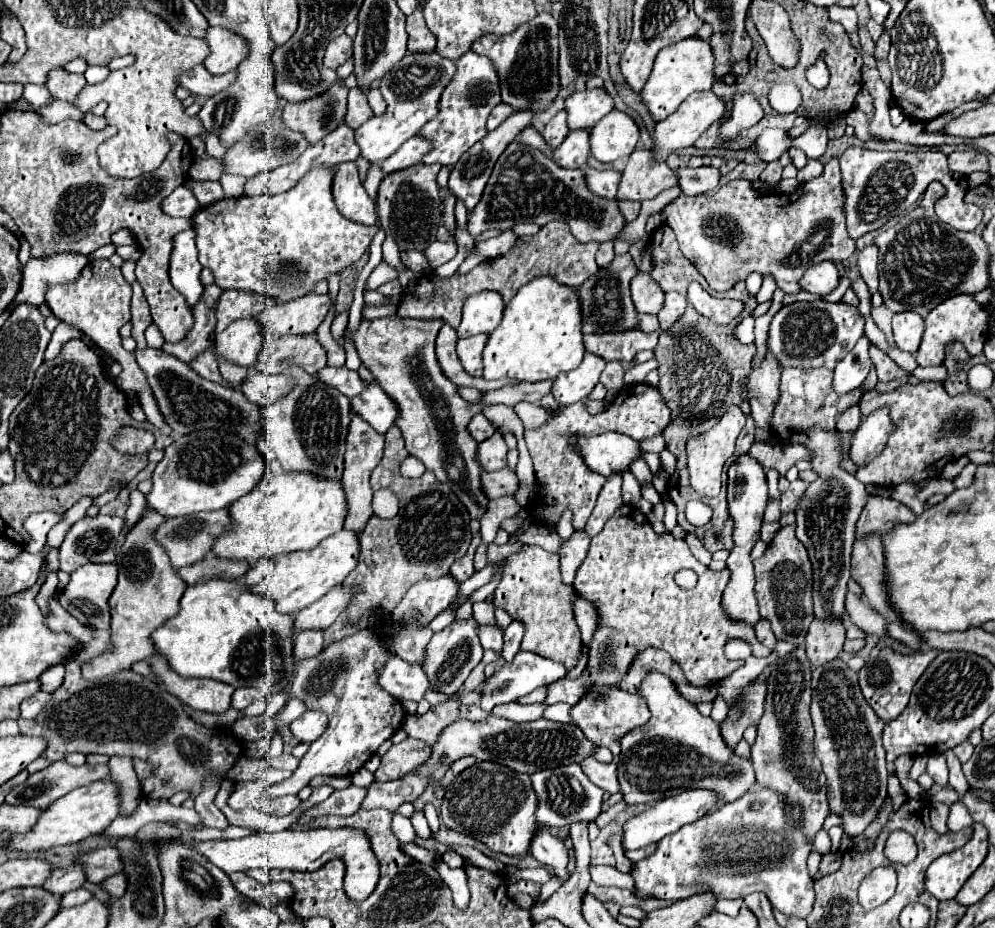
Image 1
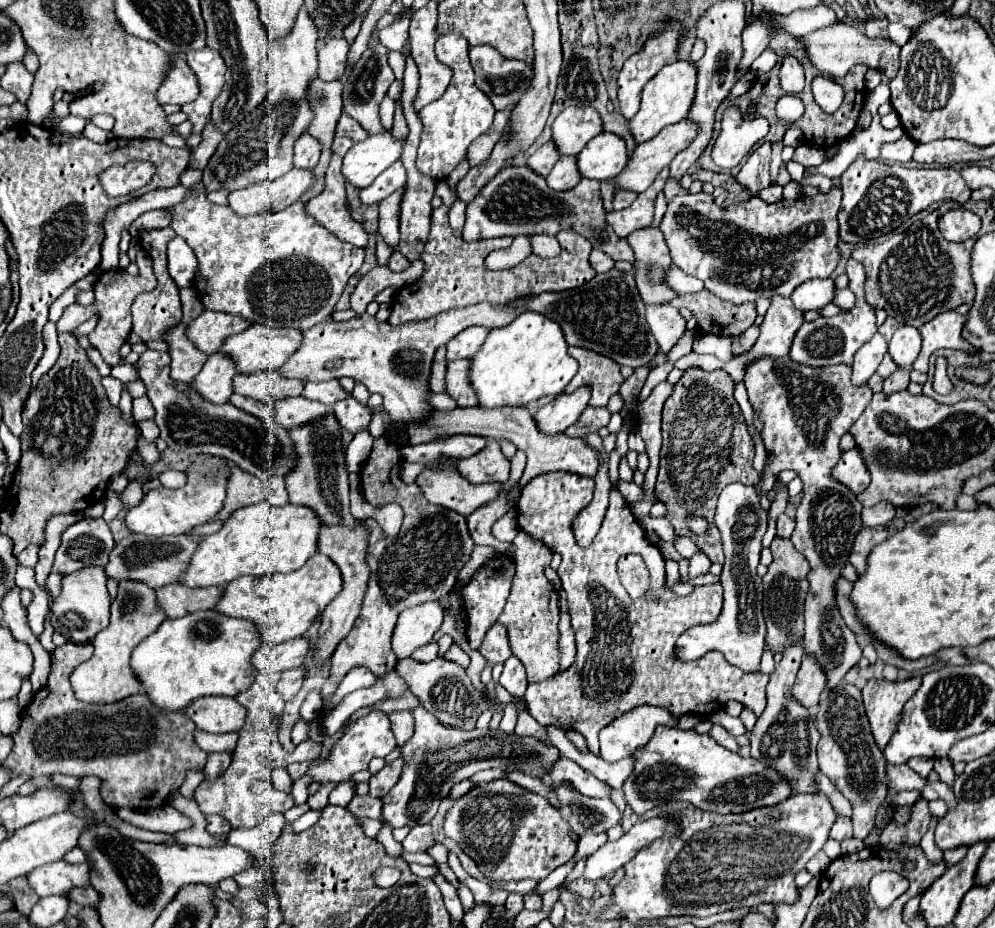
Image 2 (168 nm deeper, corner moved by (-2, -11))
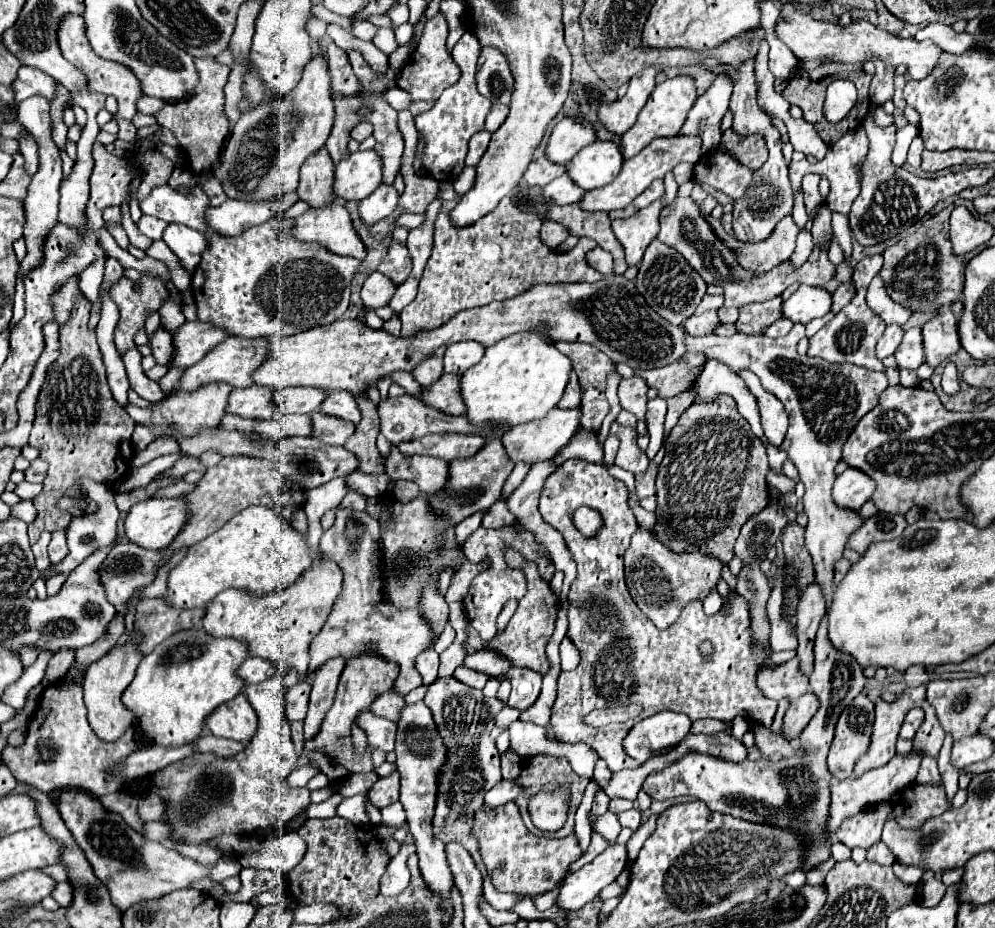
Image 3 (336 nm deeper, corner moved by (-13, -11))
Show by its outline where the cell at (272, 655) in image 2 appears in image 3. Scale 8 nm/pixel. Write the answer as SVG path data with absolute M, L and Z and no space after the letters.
M248 656L238 670L238 676L244 678L246 684L254 684L254 682L264 682L264 680L272 678L276 674L276 670L278 670L278 664L266 662L266 658Z

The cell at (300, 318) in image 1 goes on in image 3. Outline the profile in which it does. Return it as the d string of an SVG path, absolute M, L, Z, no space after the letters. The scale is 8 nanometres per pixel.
M226 338L212 352L208 352L200 362L186 368L186 372L180 380L182 390L194 390L194 388L198 388L202 384L210 384L210 382L228 382L234 388L252 386L254 382L250 382L250 374L252 374L252 370L258 370L258 366L262 362L266 362L268 350L270 350L270 344L266 338Z

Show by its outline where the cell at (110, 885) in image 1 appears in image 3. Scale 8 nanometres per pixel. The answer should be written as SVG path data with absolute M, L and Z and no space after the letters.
M66 880L66 882L58 882L56 888L54 888L54 892L52 892L52 898L54 898L60 906L68 908L70 902L74 900L74 888L70 886L68 880Z

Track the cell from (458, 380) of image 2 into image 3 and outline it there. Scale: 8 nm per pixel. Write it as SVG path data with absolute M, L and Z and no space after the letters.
M442 374L434 386L426 388L422 402L446 414L466 414L466 404L462 402L462 394L458 394L458 378L456 374Z

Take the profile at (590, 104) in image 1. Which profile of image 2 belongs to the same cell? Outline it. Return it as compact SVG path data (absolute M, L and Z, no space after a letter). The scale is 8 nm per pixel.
M569 106L553 122L553 144L561 156L577 156L603 130L601 116L589 106Z

